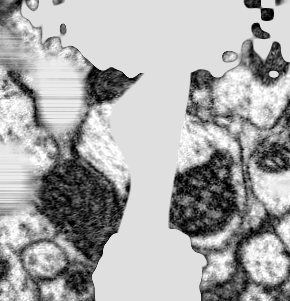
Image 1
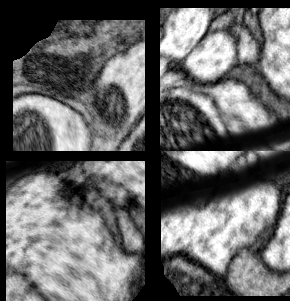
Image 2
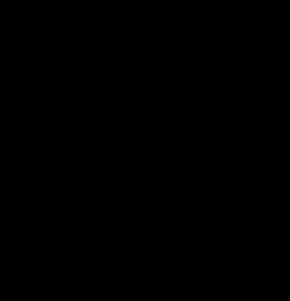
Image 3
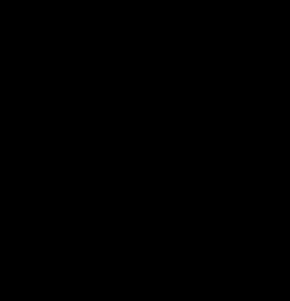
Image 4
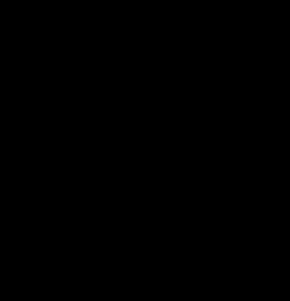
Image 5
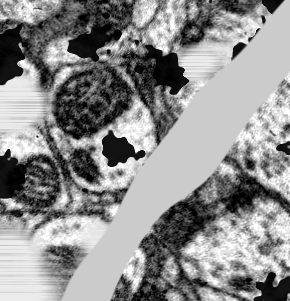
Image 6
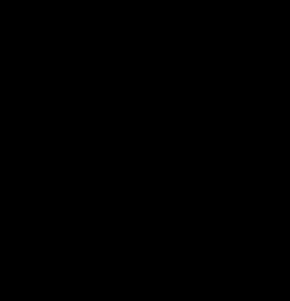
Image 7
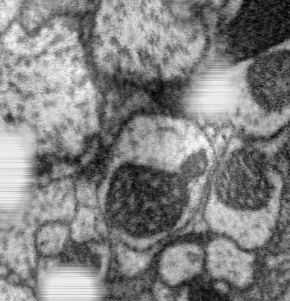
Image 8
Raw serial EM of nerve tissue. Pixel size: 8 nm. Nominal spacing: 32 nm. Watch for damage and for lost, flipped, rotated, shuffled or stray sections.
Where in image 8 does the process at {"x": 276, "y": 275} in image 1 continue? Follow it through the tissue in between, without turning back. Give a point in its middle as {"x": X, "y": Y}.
{"x": 182, "y": 263}

